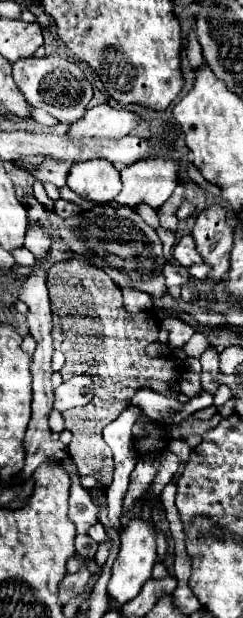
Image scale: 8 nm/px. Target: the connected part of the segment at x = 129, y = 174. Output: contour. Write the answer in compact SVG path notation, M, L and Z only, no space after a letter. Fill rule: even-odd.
M146 158L140 162L134 162L126 168L120 170L122 174L122 190L116 198L118 204L128 204L128 206L136 206L140 202L152 206L154 210L158 210L174 192L174 182L178 182L178 162L174 162L172 158Z

